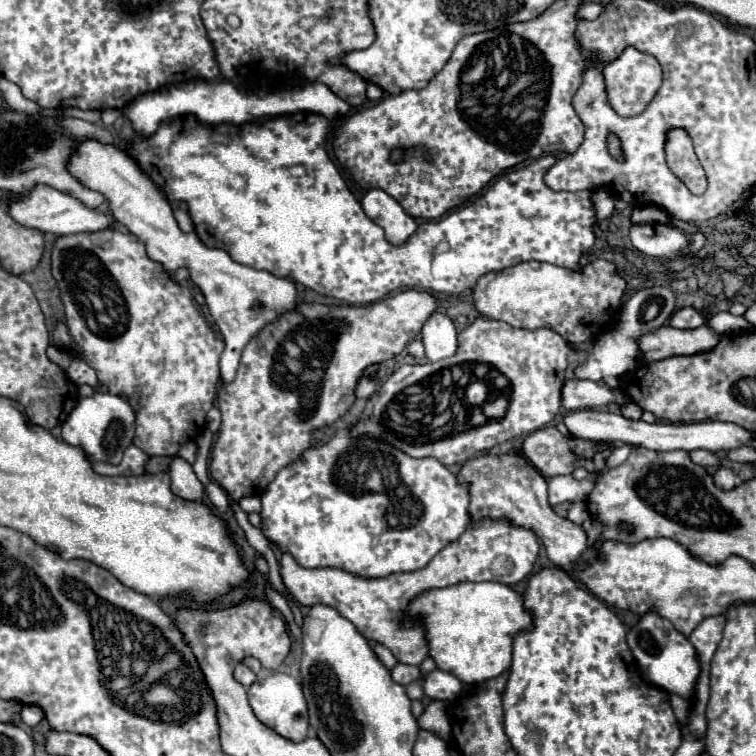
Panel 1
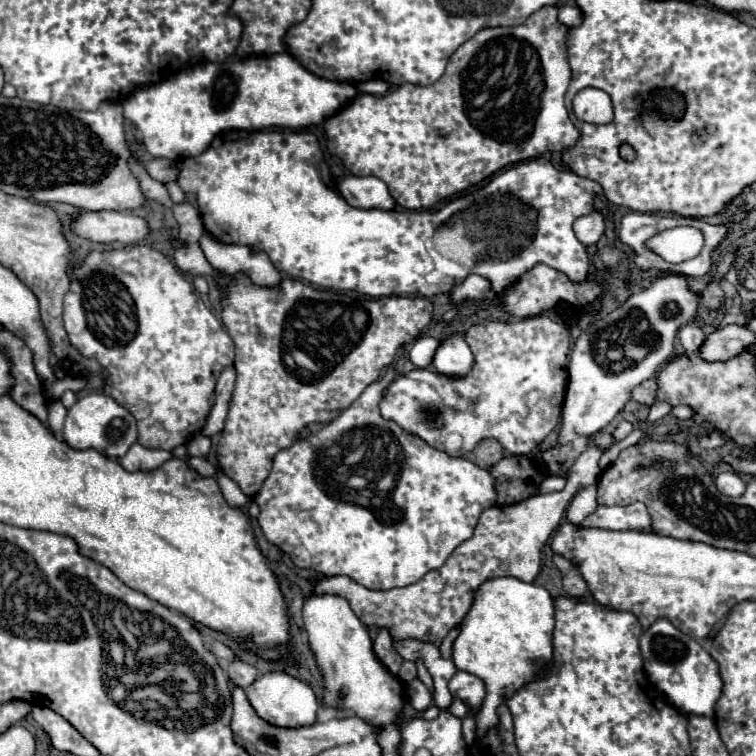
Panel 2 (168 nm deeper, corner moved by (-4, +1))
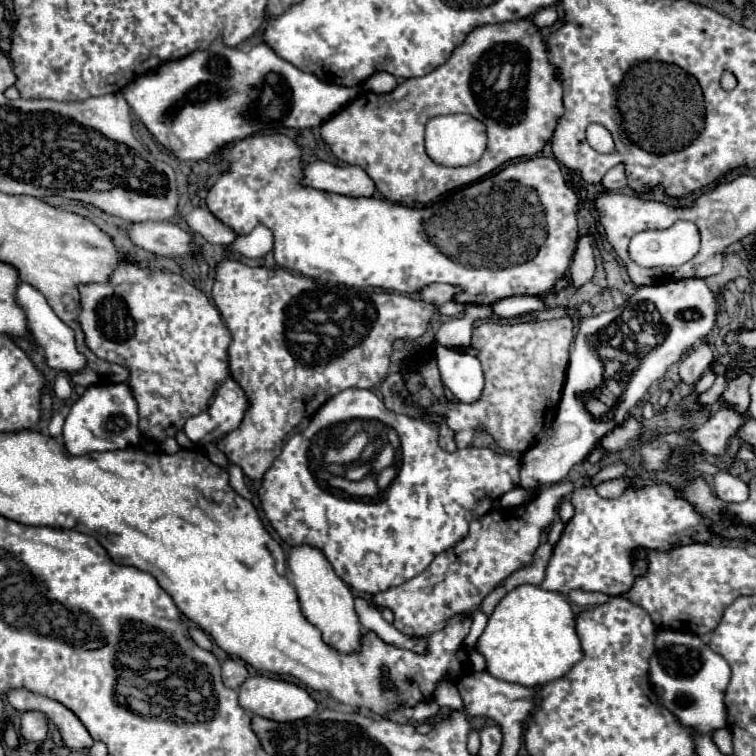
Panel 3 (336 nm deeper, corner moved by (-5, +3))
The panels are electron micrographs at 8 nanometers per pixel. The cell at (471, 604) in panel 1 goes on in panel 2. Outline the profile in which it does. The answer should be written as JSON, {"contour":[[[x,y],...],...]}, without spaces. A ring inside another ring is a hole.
{"contour":[[[513,577],[489,579],[477,591],[469,615],[461,621],[461,633],[453,643],[453,663],[485,681],[487,697],[477,715],[477,741],[499,723],[497,707],[523,685],[535,681],[553,667],[555,605],[545,587]]]}

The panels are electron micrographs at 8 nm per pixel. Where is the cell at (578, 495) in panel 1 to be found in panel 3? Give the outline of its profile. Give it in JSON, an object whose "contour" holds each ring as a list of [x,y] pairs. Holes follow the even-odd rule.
{"contour":[[[518,485],[518,487],[510,489],[508,493],[504,493],[504,495],[498,499],[498,503],[500,503],[500,507],[512,509],[512,507],[518,507],[518,505],[526,503],[530,497],[532,497],[532,491],[530,491],[530,489],[524,489],[524,487]]]}

